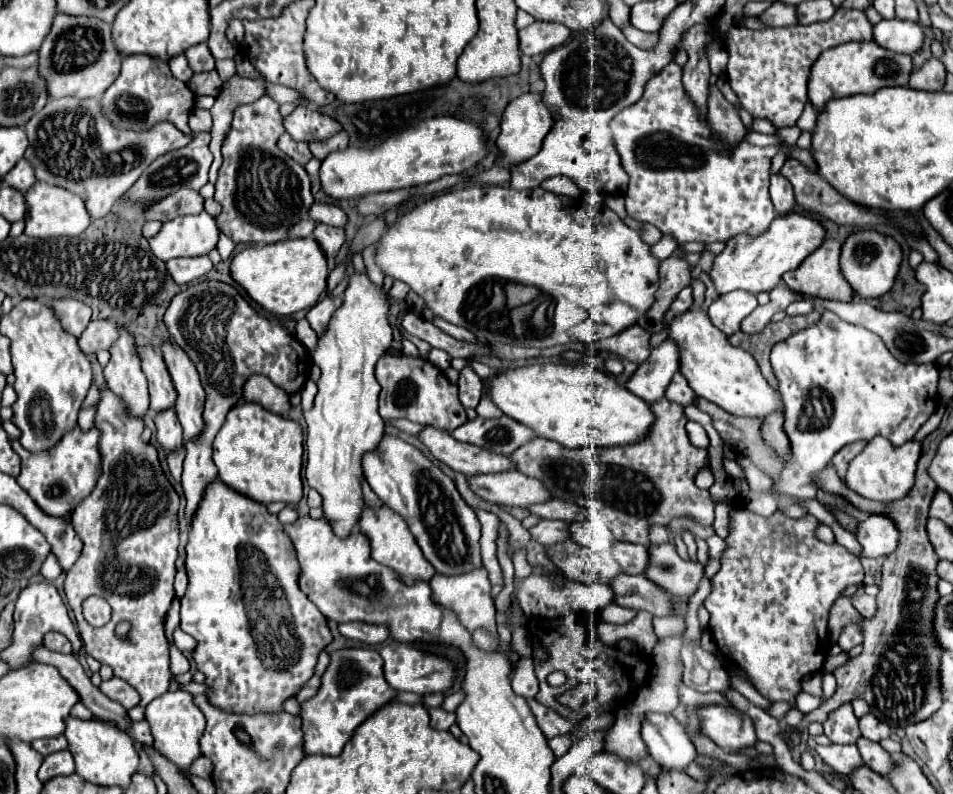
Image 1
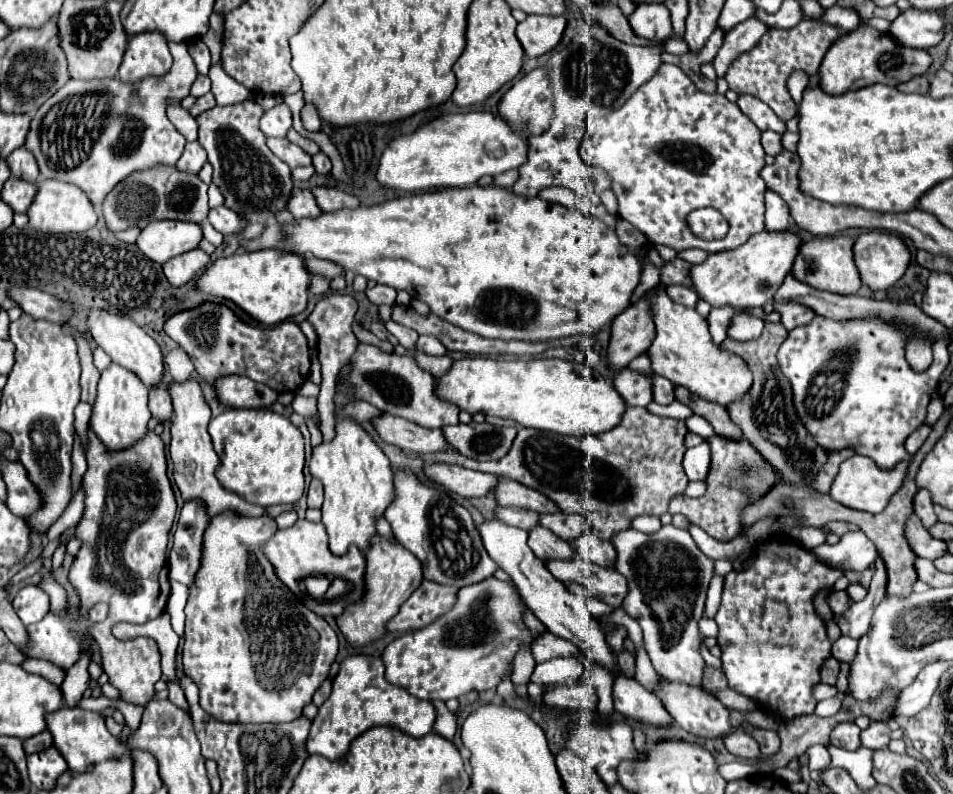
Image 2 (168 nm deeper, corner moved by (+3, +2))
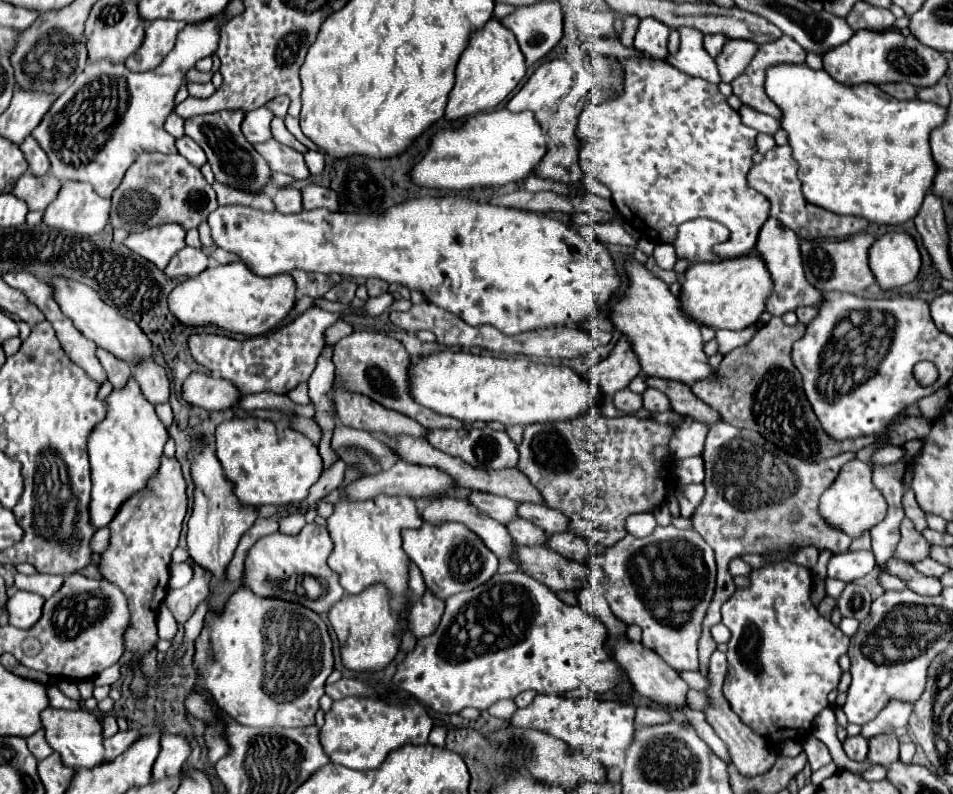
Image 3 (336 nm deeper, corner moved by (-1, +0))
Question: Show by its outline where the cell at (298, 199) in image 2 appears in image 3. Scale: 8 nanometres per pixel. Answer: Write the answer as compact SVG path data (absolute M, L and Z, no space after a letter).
M291 186L279 188L277 194L273 196L273 204L275 204L275 210L279 210L281 214L295 214L295 212L303 210L301 208L301 192Z

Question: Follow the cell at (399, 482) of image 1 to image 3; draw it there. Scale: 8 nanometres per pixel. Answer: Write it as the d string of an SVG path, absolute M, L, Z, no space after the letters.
M423 522L419 530L405 530L403 550L421 570L427 588L441 600L487 582L497 572L499 562L497 556L483 544L483 540L479 540L479 536L455 522L447 522L443 526L431 526Z

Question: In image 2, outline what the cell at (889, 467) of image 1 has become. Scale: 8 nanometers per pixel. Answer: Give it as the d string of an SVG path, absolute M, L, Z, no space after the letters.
M855 454L841 464L839 474L837 474L829 494L833 500L837 500L839 504L843 504L847 508L865 510L865 512L873 512L873 514L883 512L891 500L891 494L895 494L895 490L899 490L899 486L903 486L907 466L909 466L909 462L899 462L899 466L893 466L891 470L879 470L879 466L875 466L875 462L871 462L871 458Z

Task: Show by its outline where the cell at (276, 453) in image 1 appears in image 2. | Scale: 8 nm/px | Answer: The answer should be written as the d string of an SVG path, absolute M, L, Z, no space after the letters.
M227 408L211 420L209 432L213 438L213 448L221 460L215 474L225 490L239 494L249 504L261 506L293 504L303 496L305 444L303 434L295 424L291 424L289 418L271 410Z

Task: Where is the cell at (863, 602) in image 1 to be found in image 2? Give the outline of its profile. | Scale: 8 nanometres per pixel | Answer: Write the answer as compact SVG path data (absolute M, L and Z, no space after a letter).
M843 590L843 592L833 592L833 594L829 596L829 606L831 606L831 610L833 610L835 616L841 616L851 604L853 604L853 602L851 602L851 598L847 598L845 590Z

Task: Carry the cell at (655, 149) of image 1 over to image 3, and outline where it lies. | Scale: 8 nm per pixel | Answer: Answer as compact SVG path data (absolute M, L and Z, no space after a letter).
M645 56L627 58L623 60L621 96L607 104L585 106L579 114L577 134L585 136L585 146L579 152L583 172L595 176L611 190L617 212L641 238L655 244L673 242L679 224L695 218L709 218L729 228L728 242L713 247L713 252L719 256L737 258L755 248L759 228L769 218L769 200L747 186L757 132L741 122L739 114L729 108L715 84L685 76L665 60L647 60Z

